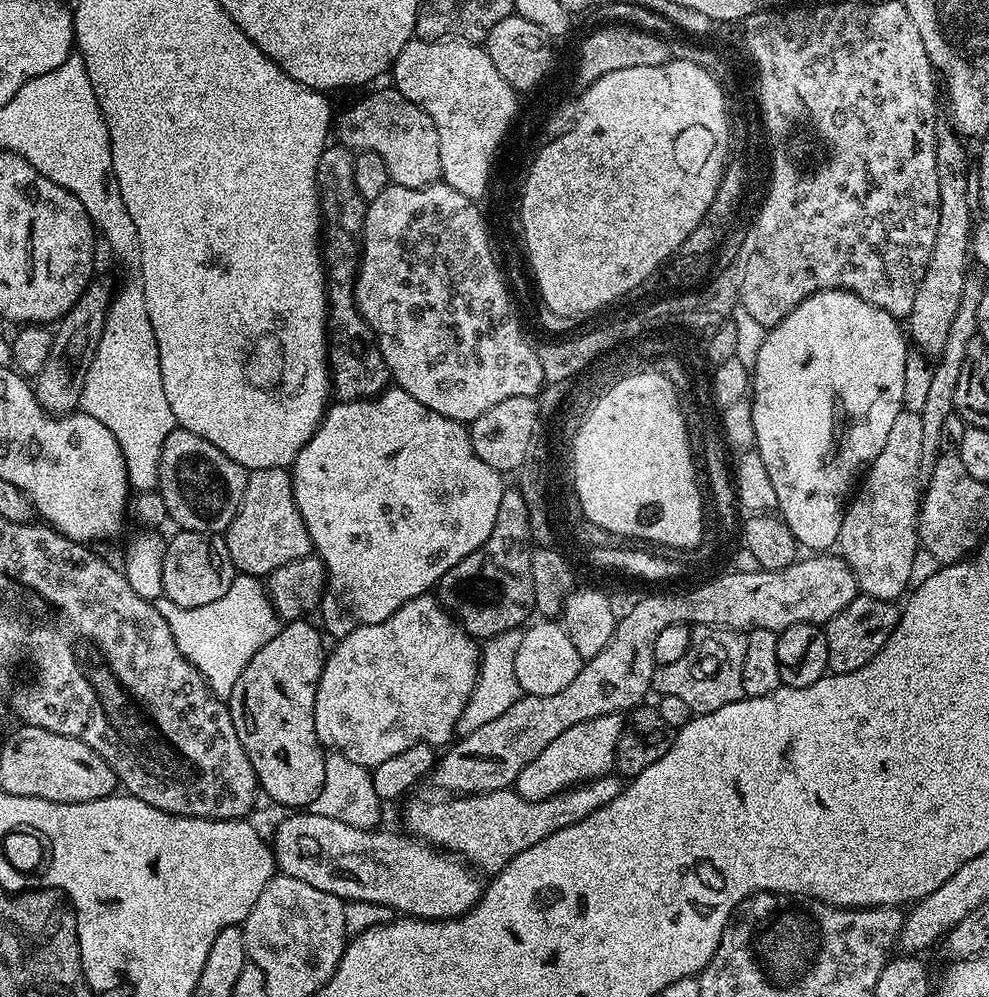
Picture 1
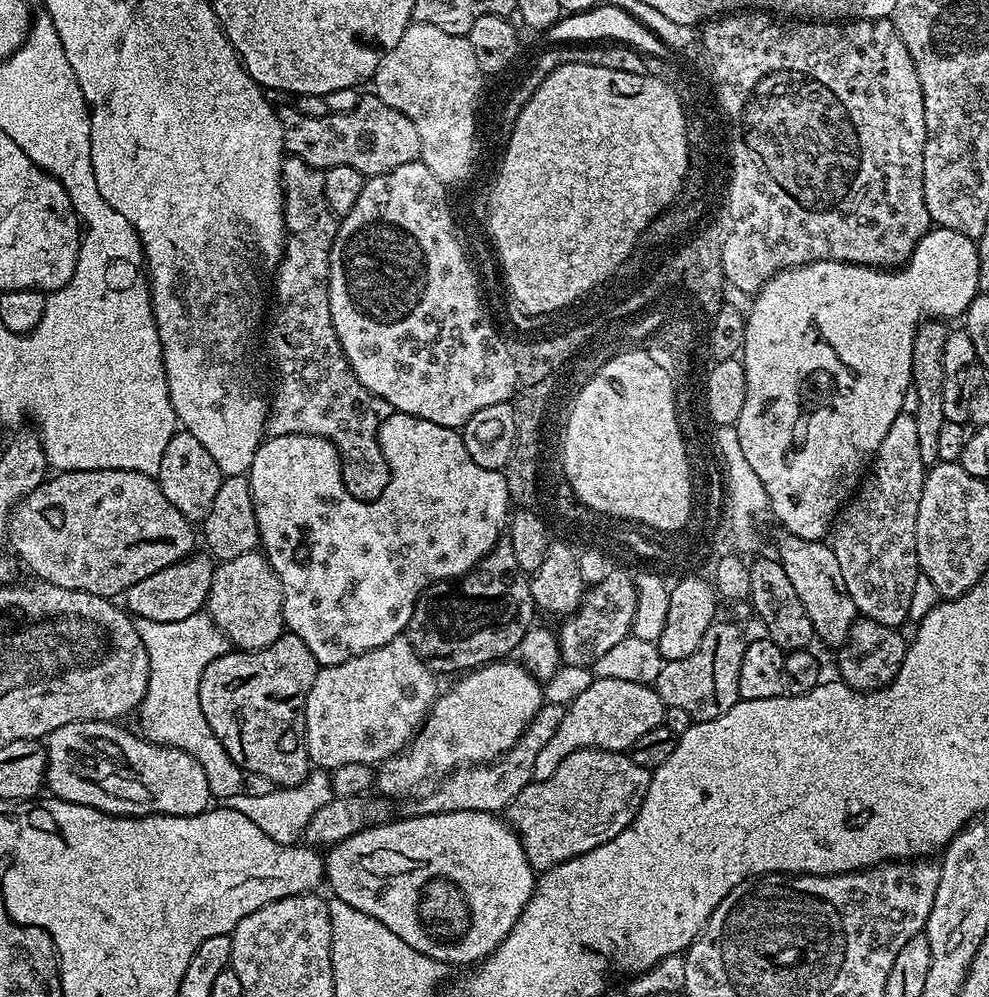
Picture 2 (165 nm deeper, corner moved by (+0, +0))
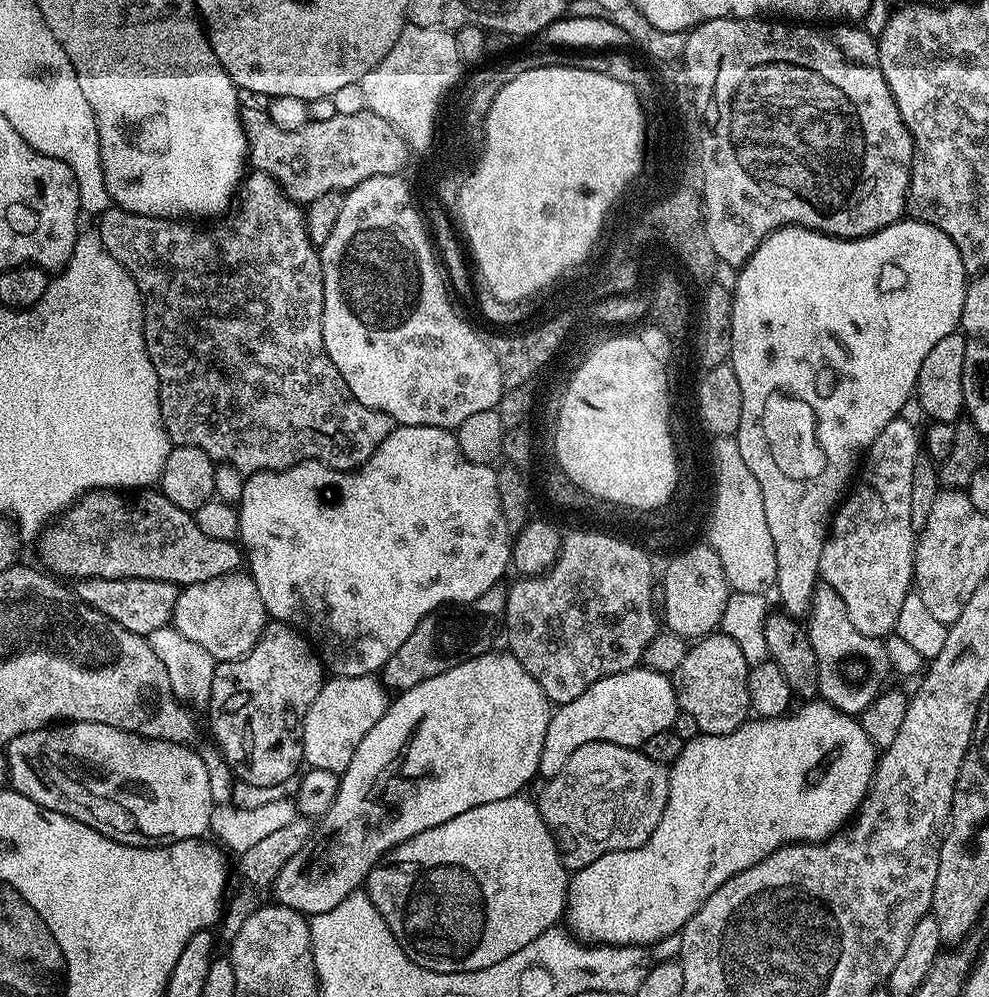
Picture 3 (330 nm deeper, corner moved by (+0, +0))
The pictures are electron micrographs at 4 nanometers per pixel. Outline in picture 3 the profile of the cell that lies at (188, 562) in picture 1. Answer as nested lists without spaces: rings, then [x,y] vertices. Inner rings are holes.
[[[77,580],[74,595],[81,604],[89,604],[106,618],[118,622],[126,630],[147,638],[151,632],[165,627],[171,619],[177,585],[161,580]]]

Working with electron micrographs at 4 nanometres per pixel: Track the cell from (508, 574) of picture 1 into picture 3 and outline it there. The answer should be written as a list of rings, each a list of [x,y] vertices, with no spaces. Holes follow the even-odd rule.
[[[497,586],[479,596],[473,603],[457,607],[453,616],[447,616],[447,611],[437,610],[422,618],[414,634],[410,634],[410,638],[406,638],[406,642],[402,642],[402,646],[398,646],[394,655],[384,663],[384,688],[396,688],[397,693],[405,692],[418,686],[418,682],[426,682],[426,678],[434,678],[463,660],[469,660],[471,656],[481,656],[483,652],[489,651],[488,639],[492,632],[488,628],[495,624],[497,627],[497,617],[504,611],[505,595],[505,589]]]

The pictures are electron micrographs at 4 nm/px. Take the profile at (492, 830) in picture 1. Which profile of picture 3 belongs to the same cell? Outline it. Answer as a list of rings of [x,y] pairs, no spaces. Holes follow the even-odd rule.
[[[586,742],[586,746],[578,746],[566,766],[558,774],[547,777],[545,784],[548,785],[540,792],[538,807],[569,873],[590,866],[590,862],[607,852],[640,848],[654,834],[668,805],[668,768],[654,762],[641,749],[610,742]]]

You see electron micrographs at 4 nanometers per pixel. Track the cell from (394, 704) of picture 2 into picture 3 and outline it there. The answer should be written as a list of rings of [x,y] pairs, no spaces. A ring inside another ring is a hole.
[[[372,674],[368,676],[332,676],[325,679],[323,686],[318,690],[318,698],[310,702],[302,721],[304,764],[308,768],[330,770],[337,774],[344,772],[358,742],[362,742],[362,738],[366,738],[370,730],[374,730],[378,718],[382,718],[382,714],[388,710],[390,700],[384,695],[386,695],[384,686]]]

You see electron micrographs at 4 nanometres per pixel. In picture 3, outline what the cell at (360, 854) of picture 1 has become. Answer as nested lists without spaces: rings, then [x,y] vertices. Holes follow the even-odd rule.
[[[521,794],[502,798],[498,802],[486,802],[486,806],[474,806],[466,810],[466,814],[458,814],[450,818],[450,822],[442,822],[440,826],[434,826],[430,830],[422,830],[414,838],[402,842],[393,848],[383,861],[372,869],[366,881],[366,895],[372,899],[378,914],[390,926],[394,938],[403,946],[410,959],[418,966],[435,972],[473,972],[482,970],[486,966],[494,966],[494,962],[502,962],[502,958],[510,958],[510,954],[518,954],[538,934],[557,927],[561,923],[566,912],[568,902],[568,882],[570,873],[564,866],[564,860],[560,857],[560,850],[556,847],[556,839],[552,837],[552,831],[546,826],[539,807],[527,800],[527,795]]]

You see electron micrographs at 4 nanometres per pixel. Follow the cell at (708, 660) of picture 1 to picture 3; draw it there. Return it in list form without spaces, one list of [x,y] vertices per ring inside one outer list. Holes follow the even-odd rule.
[[[717,630],[707,636],[699,637],[689,647],[688,652],[682,658],[682,663],[670,674],[676,691],[679,711],[690,714],[690,718],[698,722],[701,733],[706,736],[728,736],[734,730],[738,730],[738,726],[742,726],[750,716],[748,707],[749,667],[748,660],[738,647],[738,642],[734,642],[734,638],[725,636],[723,631]]]

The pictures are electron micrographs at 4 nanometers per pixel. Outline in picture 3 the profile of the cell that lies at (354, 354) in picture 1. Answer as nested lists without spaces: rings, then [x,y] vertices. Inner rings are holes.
[[[249,171],[247,175],[240,181],[238,191],[234,196],[234,206],[236,209],[232,213],[229,211],[221,224],[216,224],[213,228],[195,228],[192,224],[187,224],[184,218],[169,218],[166,216],[143,216],[134,212],[125,212],[123,208],[111,206],[99,213],[100,228],[98,227],[98,235],[102,246],[114,259],[120,263],[130,274],[130,278],[136,284],[136,288],[140,291],[140,297],[144,303],[144,337],[146,338],[146,350],[150,354],[150,362],[154,366],[154,370],[158,374],[158,382],[160,383],[160,413],[162,414],[162,422],[164,429],[168,432],[168,438],[173,445],[194,446],[206,450],[206,454],[211,460],[215,460],[224,466],[231,466],[238,469],[241,474],[251,474],[253,472],[278,472],[281,468],[289,468],[295,464],[301,464],[304,460],[319,460],[321,464],[326,464],[330,468],[337,468],[340,472],[355,470],[361,464],[365,464],[367,460],[374,454],[374,450],[378,450],[378,446],[382,446],[382,442],[388,437],[394,427],[394,421],[390,418],[390,414],[382,414],[382,410],[374,410],[370,406],[362,406],[362,402],[358,402],[354,398],[354,394],[350,394],[350,386],[346,386],[346,382],[342,378],[342,374],[338,374],[338,366],[334,366],[334,362],[330,362],[330,358],[326,354],[326,346],[322,338],[322,310],[324,309],[324,283],[322,282],[322,270],[320,269],[320,254],[317,247],[308,240],[308,231],[304,225],[305,209],[295,201],[289,200],[281,191],[280,185],[276,183],[274,178],[270,178],[265,172]]]

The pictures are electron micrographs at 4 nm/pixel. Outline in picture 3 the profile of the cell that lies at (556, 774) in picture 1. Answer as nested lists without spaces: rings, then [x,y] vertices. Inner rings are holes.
[[[637,666],[610,674],[591,684],[586,691],[570,702],[559,705],[546,726],[546,742],[542,742],[539,775],[547,778],[558,774],[570,754],[586,742],[610,742],[627,748],[643,749],[646,738],[669,731],[676,721],[678,705],[676,691],[665,673],[647,666]]]

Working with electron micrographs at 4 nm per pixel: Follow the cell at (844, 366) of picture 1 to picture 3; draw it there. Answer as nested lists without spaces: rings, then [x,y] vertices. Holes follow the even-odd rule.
[[[901,218],[874,234],[859,236],[857,240],[825,236],[823,232],[814,232],[810,228],[799,226],[778,228],[768,234],[758,246],[758,250],[754,250],[752,257],[739,269],[736,286],[732,292],[730,357],[734,374],[738,374],[738,386],[742,389],[742,422],[738,422],[735,438],[742,452],[743,461],[761,487],[766,523],[772,528],[773,542],[779,549],[779,572],[774,586],[818,583],[822,538],[827,537],[830,531],[832,517],[861,463],[862,454],[868,451],[874,438],[878,438],[878,434],[886,430],[890,421],[899,417],[906,400],[914,396],[918,370],[922,370],[922,362],[926,359],[926,354],[934,350],[939,340],[960,328],[960,315],[966,289],[968,289],[968,280],[962,266],[962,258],[954,242],[950,242],[950,238],[942,234],[942,230],[911,218]]]

